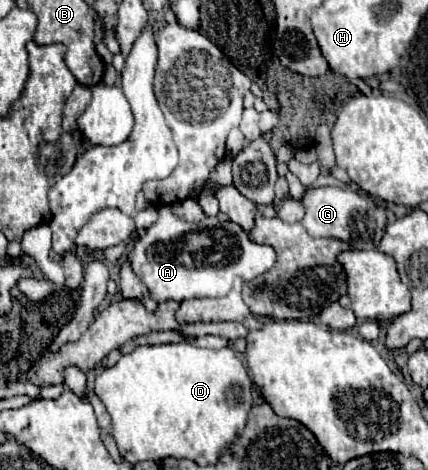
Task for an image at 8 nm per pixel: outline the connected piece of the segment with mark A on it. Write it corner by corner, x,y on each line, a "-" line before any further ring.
168,205
160,207
160,217
158,221
148,227
146,235
138,239
138,243
134,243
134,247
128,253
128,259
132,263
134,273
146,283
146,287
150,289
154,301
186,301
186,299
202,299
202,297
224,297
234,283
234,277
240,275
242,281
252,281
256,277
260,277
262,273
266,273
268,269
272,269
272,265
276,263
276,251
270,245
258,245
254,241
248,239
246,231
240,229
240,225
232,223
232,221
224,221
218,223
216,217
206,217
204,221
198,223
186,223
182,219
178,219

